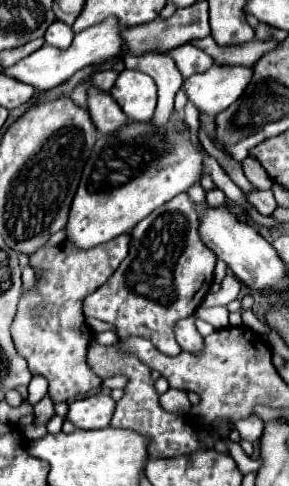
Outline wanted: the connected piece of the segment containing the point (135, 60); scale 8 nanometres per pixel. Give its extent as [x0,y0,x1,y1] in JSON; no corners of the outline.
[123,51,183,125]

